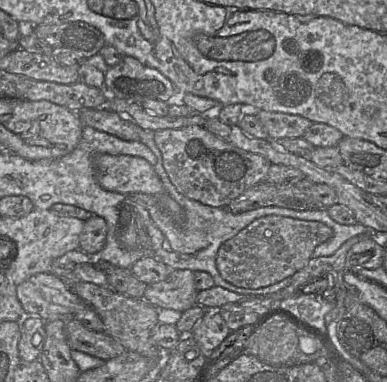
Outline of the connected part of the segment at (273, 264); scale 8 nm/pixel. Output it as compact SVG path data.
M263 216L220 246L216 266L221 277L237 287L256 289L270 286L305 267L313 258L314 249L332 236L333 230L322 222Z

